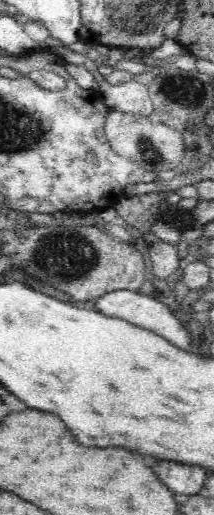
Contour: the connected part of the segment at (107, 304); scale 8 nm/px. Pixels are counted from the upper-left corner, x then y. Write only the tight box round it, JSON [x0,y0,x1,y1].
[94,290,192,352]

